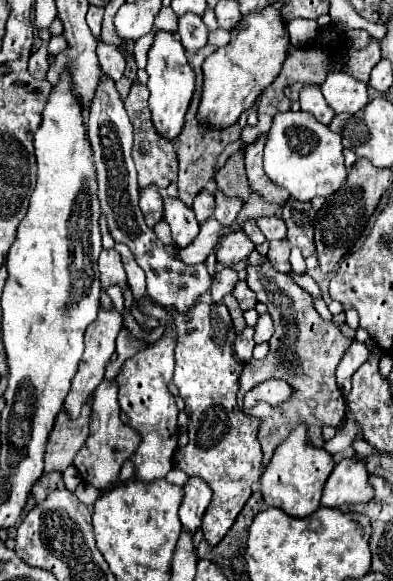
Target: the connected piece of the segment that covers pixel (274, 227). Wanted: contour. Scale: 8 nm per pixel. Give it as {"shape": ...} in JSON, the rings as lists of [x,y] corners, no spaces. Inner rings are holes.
{"shape":[[[270,216],[270,218],[258,218],[256,220],[260,232],[266,236],[266,240],[282,240],[286,238],[286,224],[282,222],[282,218],[278,216]]]}

